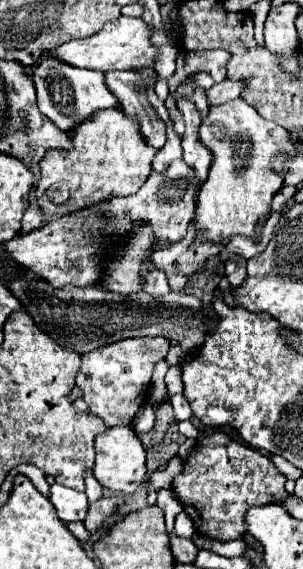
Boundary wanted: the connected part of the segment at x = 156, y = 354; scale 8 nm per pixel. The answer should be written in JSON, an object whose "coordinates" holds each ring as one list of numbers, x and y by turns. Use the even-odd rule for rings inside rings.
{"coordinates":[[139,337,123,339,83,353,75,383,83,389,83,401,89,405,89,411,99,415,107,427,131,425,137,409,145,401,153,369,157,361,167,357,169,347,171,343,165,337]]}

